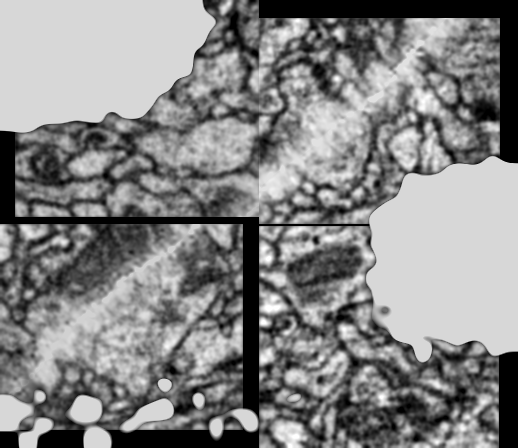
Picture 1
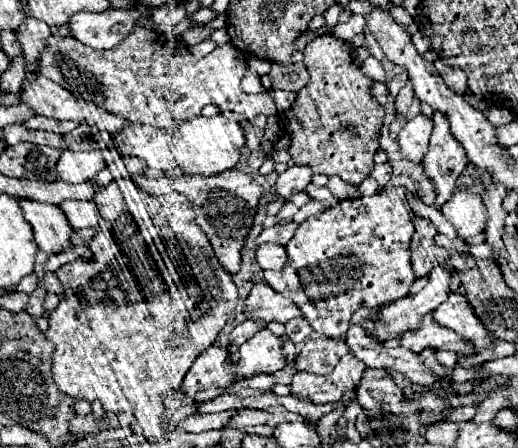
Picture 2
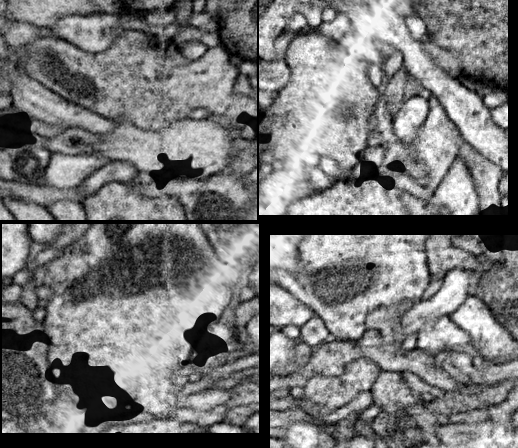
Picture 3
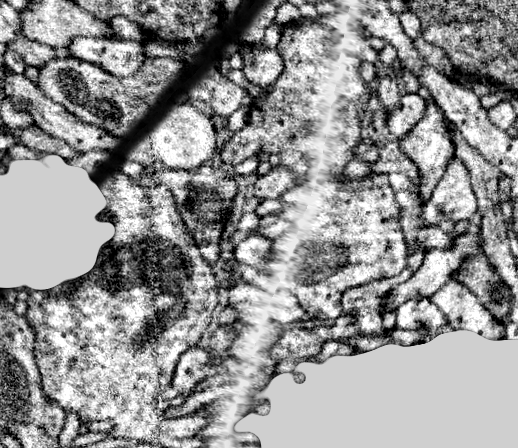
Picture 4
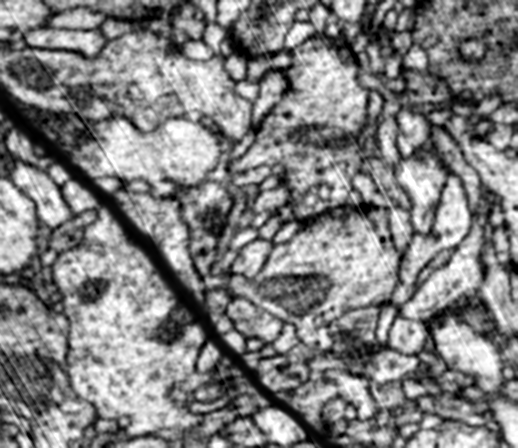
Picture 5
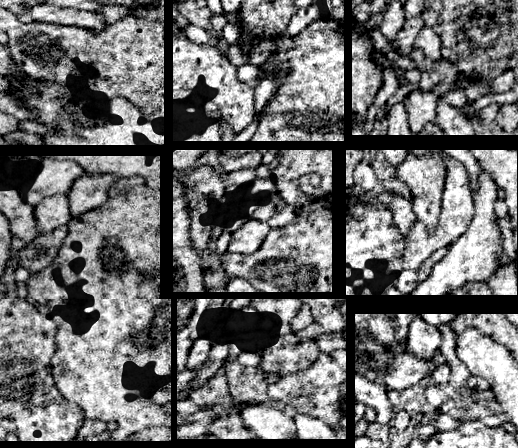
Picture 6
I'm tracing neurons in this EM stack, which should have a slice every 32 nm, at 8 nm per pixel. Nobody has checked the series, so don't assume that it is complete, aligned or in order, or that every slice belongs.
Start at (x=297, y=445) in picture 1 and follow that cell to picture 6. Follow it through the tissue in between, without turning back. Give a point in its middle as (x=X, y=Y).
(x=272, y=426)

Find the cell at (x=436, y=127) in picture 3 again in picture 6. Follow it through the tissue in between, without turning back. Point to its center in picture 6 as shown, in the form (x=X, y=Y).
(x=425, y=174)

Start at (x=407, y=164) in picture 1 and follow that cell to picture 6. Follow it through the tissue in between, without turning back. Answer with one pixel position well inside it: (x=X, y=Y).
(x=423, y=108)

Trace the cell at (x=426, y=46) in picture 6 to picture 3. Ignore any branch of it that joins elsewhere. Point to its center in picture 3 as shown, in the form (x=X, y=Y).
(x=417, y=27)

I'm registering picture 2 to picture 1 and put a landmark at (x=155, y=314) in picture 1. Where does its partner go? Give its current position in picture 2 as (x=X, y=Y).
(x=164, y=340)

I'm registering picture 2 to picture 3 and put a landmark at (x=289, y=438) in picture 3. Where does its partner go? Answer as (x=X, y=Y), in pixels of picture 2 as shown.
(x=272, y=436)

